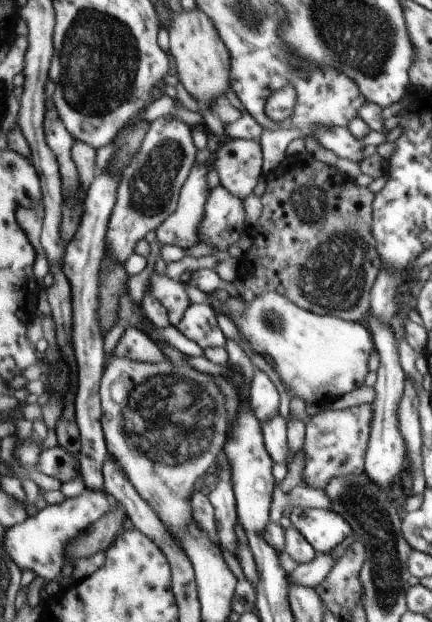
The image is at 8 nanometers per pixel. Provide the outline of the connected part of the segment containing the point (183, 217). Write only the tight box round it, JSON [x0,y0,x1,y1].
[157,164,212,248]

